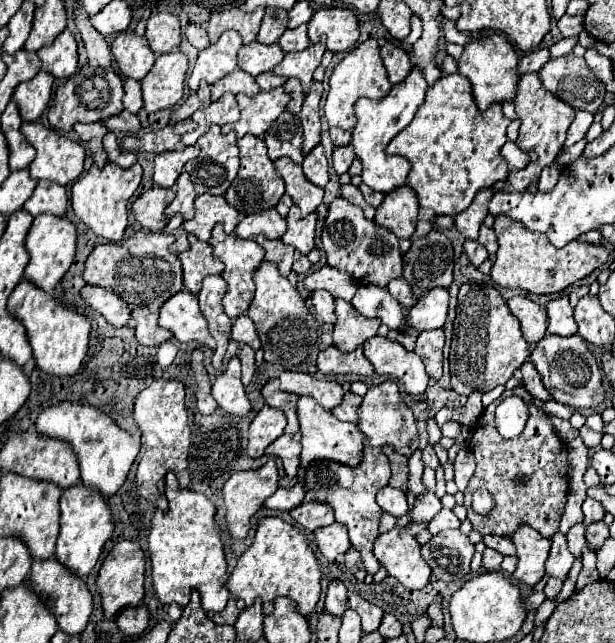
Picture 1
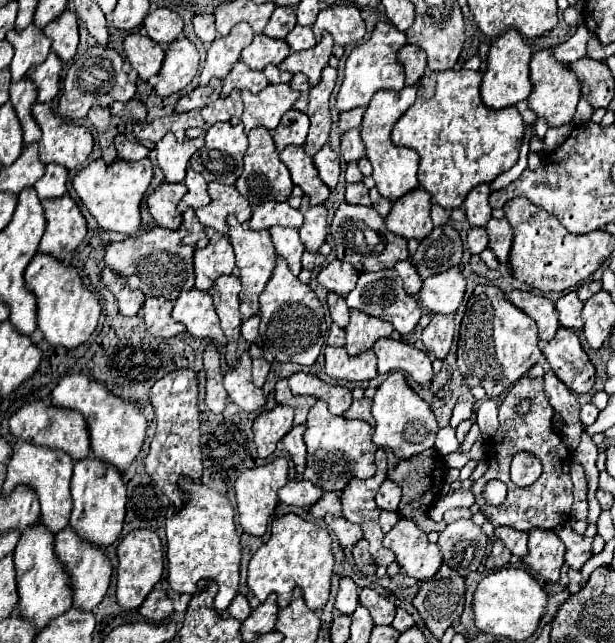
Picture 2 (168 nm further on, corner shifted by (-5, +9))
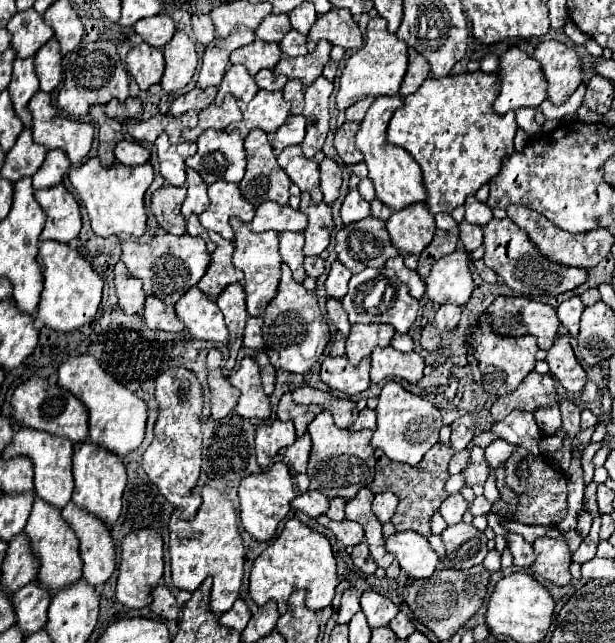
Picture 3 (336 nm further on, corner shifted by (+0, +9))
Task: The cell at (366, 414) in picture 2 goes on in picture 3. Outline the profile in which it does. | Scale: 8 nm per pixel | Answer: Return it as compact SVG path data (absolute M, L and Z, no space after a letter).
M364 408L364 410L358 414L352 430L362 430L362 428L370 428L370 430L376 428L376 414L374 414L374 410Z

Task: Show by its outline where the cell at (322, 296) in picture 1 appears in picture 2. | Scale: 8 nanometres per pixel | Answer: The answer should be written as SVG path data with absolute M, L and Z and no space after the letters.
M329 292L327 294L327 306L329 306L329 314L331 314L333 322L339 324L341 328L345 328L349 324L349 310L347 310L345 298L335 294L335 292Z

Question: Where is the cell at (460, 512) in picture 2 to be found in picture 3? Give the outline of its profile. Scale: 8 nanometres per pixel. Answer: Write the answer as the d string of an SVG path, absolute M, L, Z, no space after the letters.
M450 494L440 506L440 516L446 520L446 524L458 524L466 508L468 508L468 502L462 498L462 494Z

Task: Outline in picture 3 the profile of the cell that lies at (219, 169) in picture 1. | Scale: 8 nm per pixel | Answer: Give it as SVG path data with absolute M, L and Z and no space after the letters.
M206 130L196 144L198 152L190 156L186 164L194 168L206 184L218 180L240 182L244 178L246 150L236 130L232 134L224 130Z

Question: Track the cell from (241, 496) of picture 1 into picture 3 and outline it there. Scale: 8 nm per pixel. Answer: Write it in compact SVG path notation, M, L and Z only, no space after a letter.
M276 462L268 470L250 474L248 478L242 480L238 488L238 498L240 498L240 520L246 532L252 534L258 542L268 542L270 538L274 538L278 524L288 516L292 498L296 498L294 482L292 482L288 466L284 462Z

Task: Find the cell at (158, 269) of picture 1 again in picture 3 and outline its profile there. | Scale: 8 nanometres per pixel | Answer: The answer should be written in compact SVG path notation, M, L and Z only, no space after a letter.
M162 234L148 244L138 244L132 240L122 242L122 262L132 276L144 282L144 292L148 296L156 294L162 302L176 304L206 274L210 266L210 252L206 250L206 242L202 238L194 238L190 234Z

